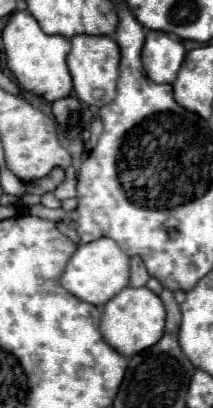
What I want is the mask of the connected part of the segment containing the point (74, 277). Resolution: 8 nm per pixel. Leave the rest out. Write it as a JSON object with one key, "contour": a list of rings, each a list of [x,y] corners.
{"contour":[[[107,237],[79,245],[73,257],[69,259],[59,283],[71,295],[75,295],[85,303],[105,305],[111,297],[115,297],[121,289],[129,285],[129,257],[119,249],[119,245],[113,239],[107,239]]]}

